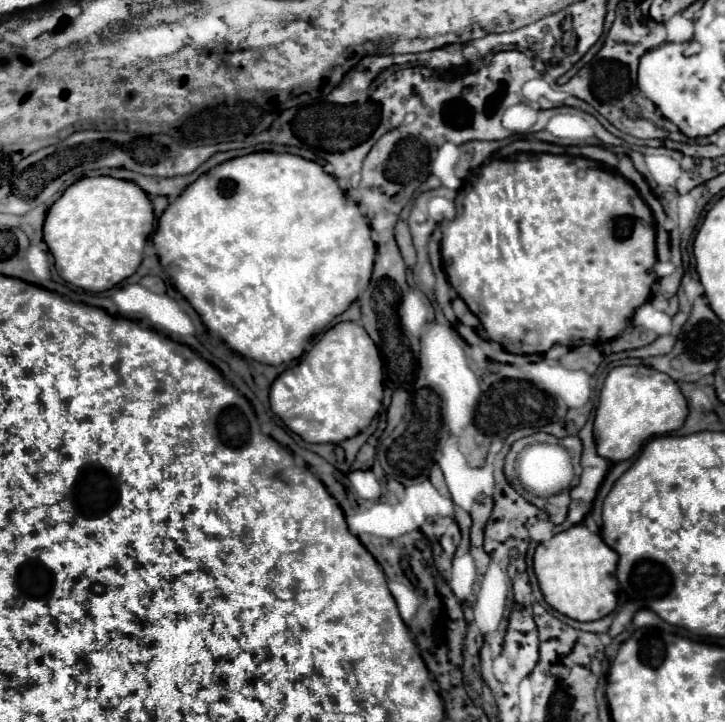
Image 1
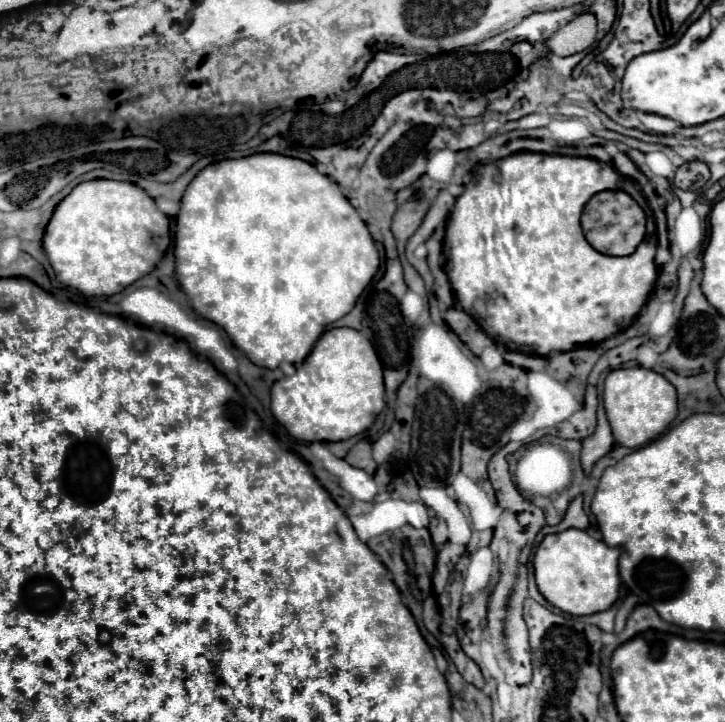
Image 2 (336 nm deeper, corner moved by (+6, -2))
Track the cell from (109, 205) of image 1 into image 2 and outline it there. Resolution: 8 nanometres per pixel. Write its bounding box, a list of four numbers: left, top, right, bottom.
[44,179,170,296]

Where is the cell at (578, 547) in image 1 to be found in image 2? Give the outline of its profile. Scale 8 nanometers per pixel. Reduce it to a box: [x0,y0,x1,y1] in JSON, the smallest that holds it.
[534,528,620,616]

